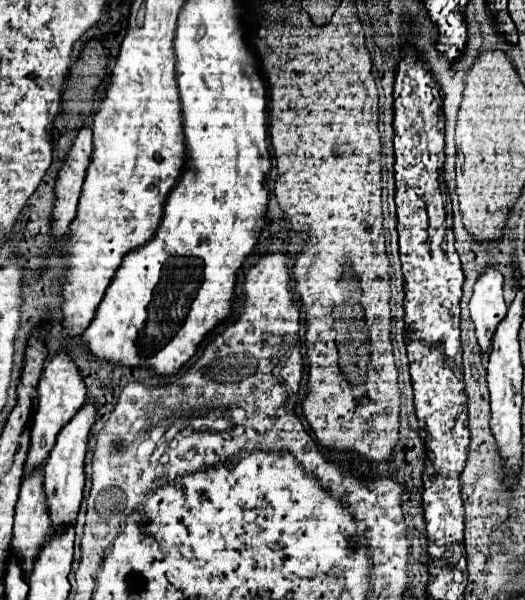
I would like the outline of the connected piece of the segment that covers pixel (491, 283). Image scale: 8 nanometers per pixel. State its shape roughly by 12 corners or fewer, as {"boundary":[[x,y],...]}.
{"boundary":[[484,265],[470,299],[482,351],[508,311],[504,275]]}

